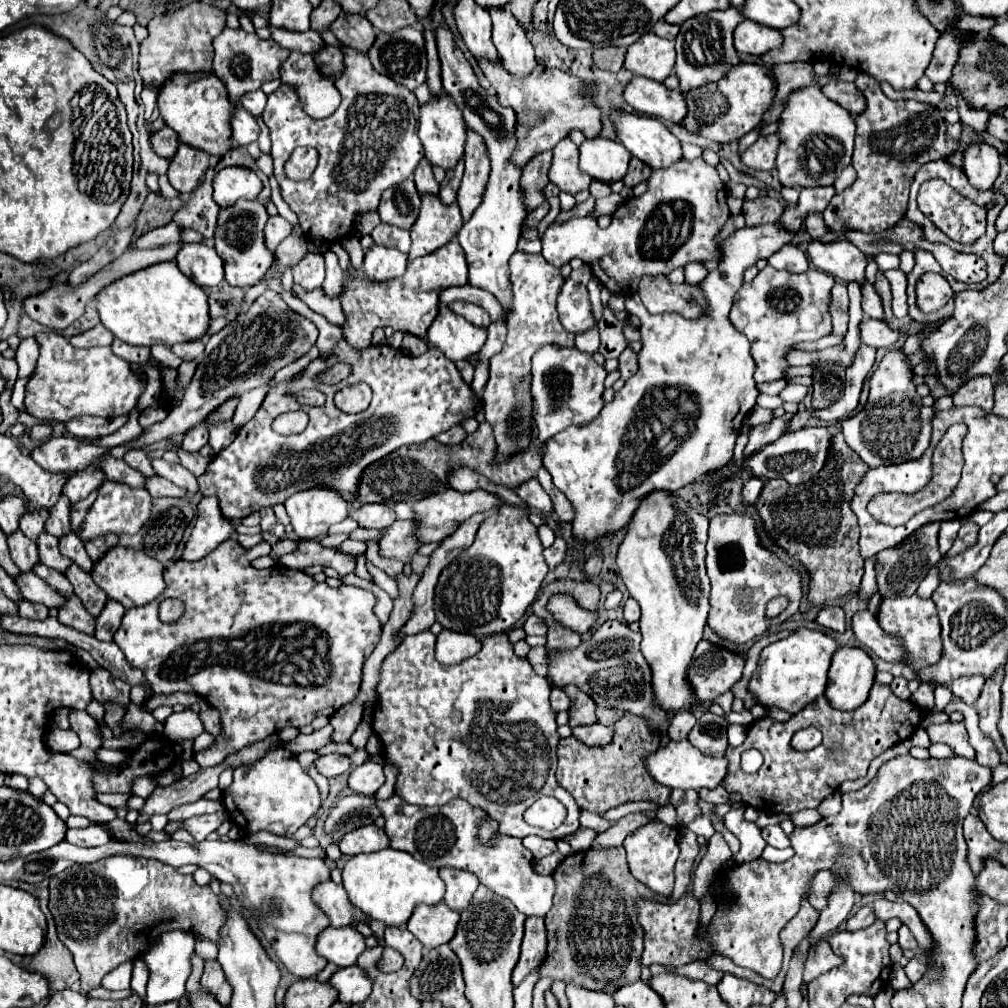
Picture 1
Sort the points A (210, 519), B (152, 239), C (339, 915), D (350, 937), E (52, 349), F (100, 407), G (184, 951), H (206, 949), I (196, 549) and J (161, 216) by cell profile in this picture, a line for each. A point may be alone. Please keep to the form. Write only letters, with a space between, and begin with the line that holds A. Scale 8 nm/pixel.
A I
B
C
D
E F
G
H
J

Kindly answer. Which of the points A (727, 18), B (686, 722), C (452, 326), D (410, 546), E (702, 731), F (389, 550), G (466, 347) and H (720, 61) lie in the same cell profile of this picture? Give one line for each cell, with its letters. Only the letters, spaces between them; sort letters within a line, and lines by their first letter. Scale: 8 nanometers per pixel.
A H
B
C G
D F
E

